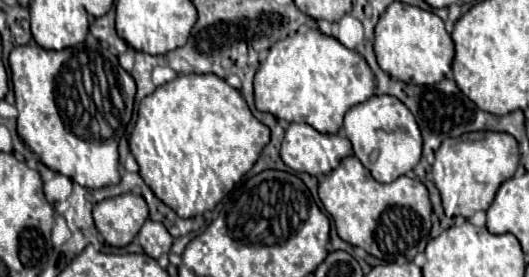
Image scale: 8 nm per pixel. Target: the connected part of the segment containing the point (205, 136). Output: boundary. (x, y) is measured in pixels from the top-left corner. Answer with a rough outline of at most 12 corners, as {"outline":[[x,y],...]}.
{"outline":[[177,75],[129,147],[179,217],[255,165],[269,127],[225,79]]}

